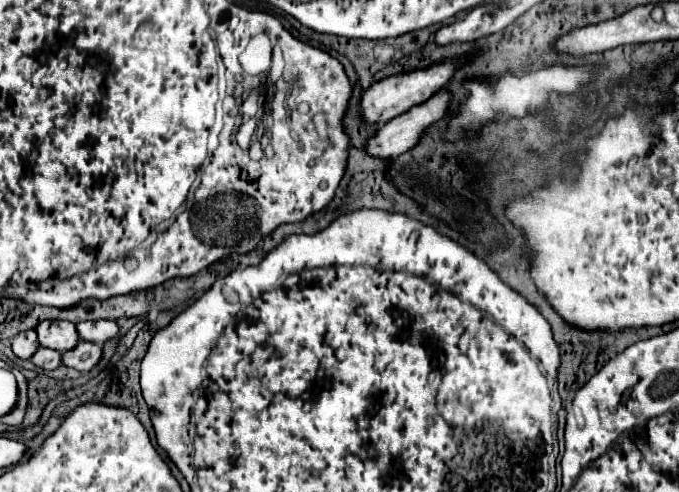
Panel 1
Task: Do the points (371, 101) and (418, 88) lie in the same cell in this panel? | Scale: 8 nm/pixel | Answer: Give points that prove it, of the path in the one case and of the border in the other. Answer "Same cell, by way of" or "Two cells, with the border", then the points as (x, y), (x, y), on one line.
Same cell, by way of (393, 96)

